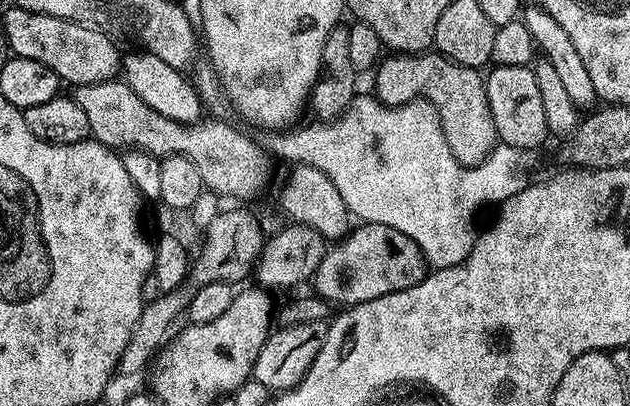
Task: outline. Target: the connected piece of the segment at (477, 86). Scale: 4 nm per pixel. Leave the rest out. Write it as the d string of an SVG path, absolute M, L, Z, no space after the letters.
M428 50L424 54L394 53L388 55L378 63L374 76L374 95L385 106L402 106L407 101L407 98L415 97L425 97L432 103L440 118L444 139L447 140L452 155L459 160L461 166L475 167L486 161L490 151L497 144L497 129L494 126L494 121L491 120L491 110L487 101L484 77L476 67L459 65L457 62L445 58L436 50Z

